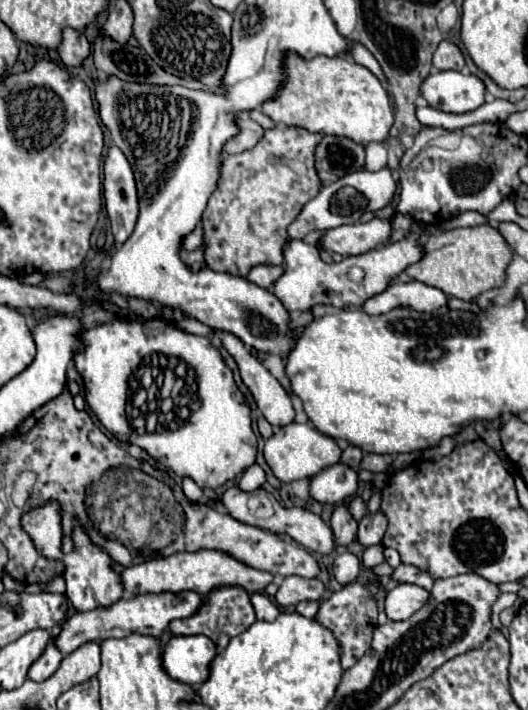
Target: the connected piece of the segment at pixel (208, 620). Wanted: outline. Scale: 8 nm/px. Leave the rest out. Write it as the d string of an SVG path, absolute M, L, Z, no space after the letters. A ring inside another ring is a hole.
M228 586L228 588L220 588L220 590L214 590L212 594L208 594L202 608L194 616L170 622L170 630L174 634L182 634L182 636L198 636L198 634L208 636L216 644L218 650L224 650L232 636L238 636L254 622L256 622L256 616L254 616L248 592L244 592L242 588L236 588L236 586Z

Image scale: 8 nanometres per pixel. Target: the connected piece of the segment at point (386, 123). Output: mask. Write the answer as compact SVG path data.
M290 54L286 58L286 70L288 70L288 82L278 92L278 98L270 100L262 106L264 114L270 116L276 124L298 126L298 128L304 128L304 130L316 132L316 134L344 136L362 146L368 146L370 142L388 140L388 132L394 122L390 98L386 94L386 88L380 84L380 80L368 68L356 64L350 58L342 58L342 56L336 56L336 58L316 56L314 60L302 60L296 54Z

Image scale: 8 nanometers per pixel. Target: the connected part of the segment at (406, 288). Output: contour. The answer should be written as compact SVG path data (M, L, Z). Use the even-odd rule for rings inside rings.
M408 282L408 284L390 284L386 292L364 302L364 312L368 314L384 314L392 308L406 306L416 312L434 312L446 306L446 294L438 288L432 288L424 282Z

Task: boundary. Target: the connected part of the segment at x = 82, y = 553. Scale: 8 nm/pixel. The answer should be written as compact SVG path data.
M78 520L74 522L72 540L74 540L74 550L70 554L66 554L66 558L64 558L66 596L68 596L70 604L76 610L94 610L94 608L100 608L100 606L110 606L124 592L120 572L114 570L114 560L108 556L108 552L104 552L104 548L100 548L98 544L94 544L90 540L90 536L86 534L84 526Z

